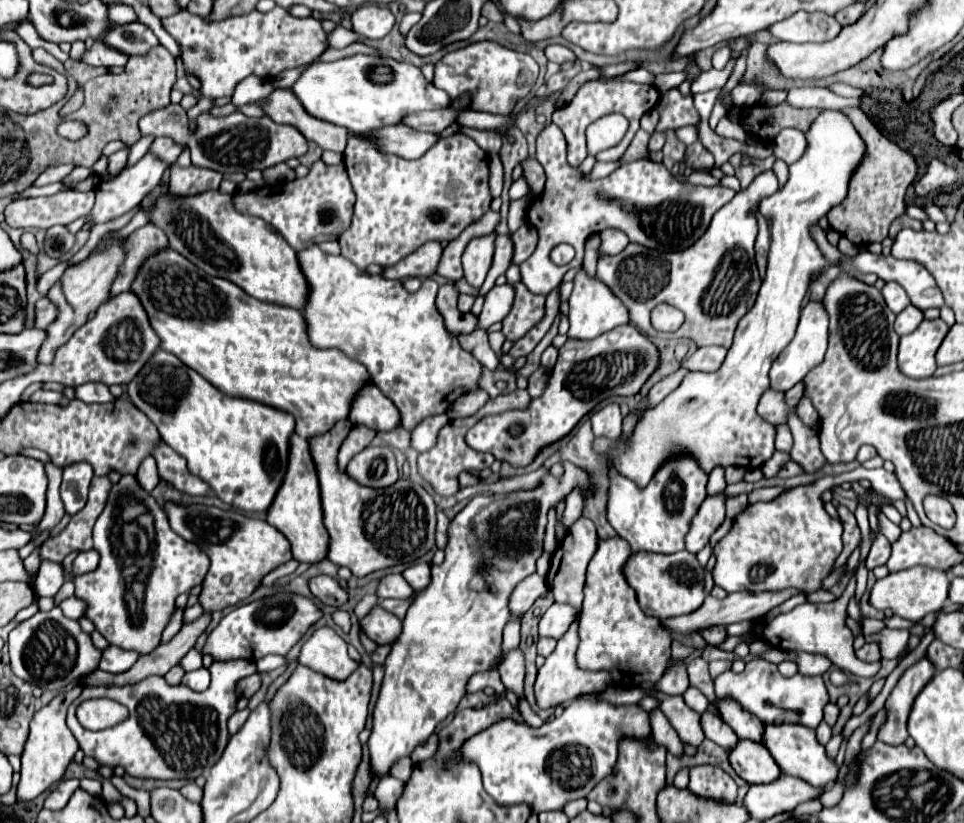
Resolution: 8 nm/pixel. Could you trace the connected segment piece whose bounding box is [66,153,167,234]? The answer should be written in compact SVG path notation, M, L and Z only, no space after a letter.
M147 153L147 155L145 155L139 163L135 163L131 169L125 169L123 173L119 173L119 177L117 177L115 181L111 181L111 183L105 183L105 181L103 181L101 185L97 185L97 189L95 189L95 191L97 191L95 207L93 207L91 212L86 216L83 216L67 225L67 229L69 232L76 234L81 227L90 220L95 224L107 223L107 221L113 221L113 219L117 219L117 217L125 215L127 211L133 211L135 207L139 207L139 205L141 205L143 197L159 185L161 175L163 175L163 171L165 171L165 169L167 169L167 165L165 165L165 163L161 163L161 161L159 161L159 159L155 159L151 153Z

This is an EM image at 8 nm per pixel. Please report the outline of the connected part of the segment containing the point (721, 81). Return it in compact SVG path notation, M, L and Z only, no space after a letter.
M730 59L722 70L712 68L704 71L698 79L692 83L690 88L691 93L704 93L715 88L722 88L732 74L736 61L736 59Z

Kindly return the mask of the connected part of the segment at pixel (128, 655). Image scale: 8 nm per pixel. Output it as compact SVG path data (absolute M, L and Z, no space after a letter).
M109 645L107 649L101 651L99 669L107 673L121 673L121 671L127 671L137 659L139 655L135 655L135 651L123 651L121 647Z

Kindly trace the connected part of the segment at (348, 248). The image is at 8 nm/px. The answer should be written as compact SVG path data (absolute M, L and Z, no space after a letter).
M351 133L347 141L347 149L343 153L343 163L349 173L353 191L357 195L357 203L355 203L353 223L339 237L339 245L341 245L341 255L351 263L355 263L361 271L365 271L369 265L393 267L407 255L415 253L427 241L455 239L469 223L477 221L491 207L493 201L489 191L487 153L465 133L455 133L451 137L441 139L421 159L413 159L413 161L379 151L373 137Z

